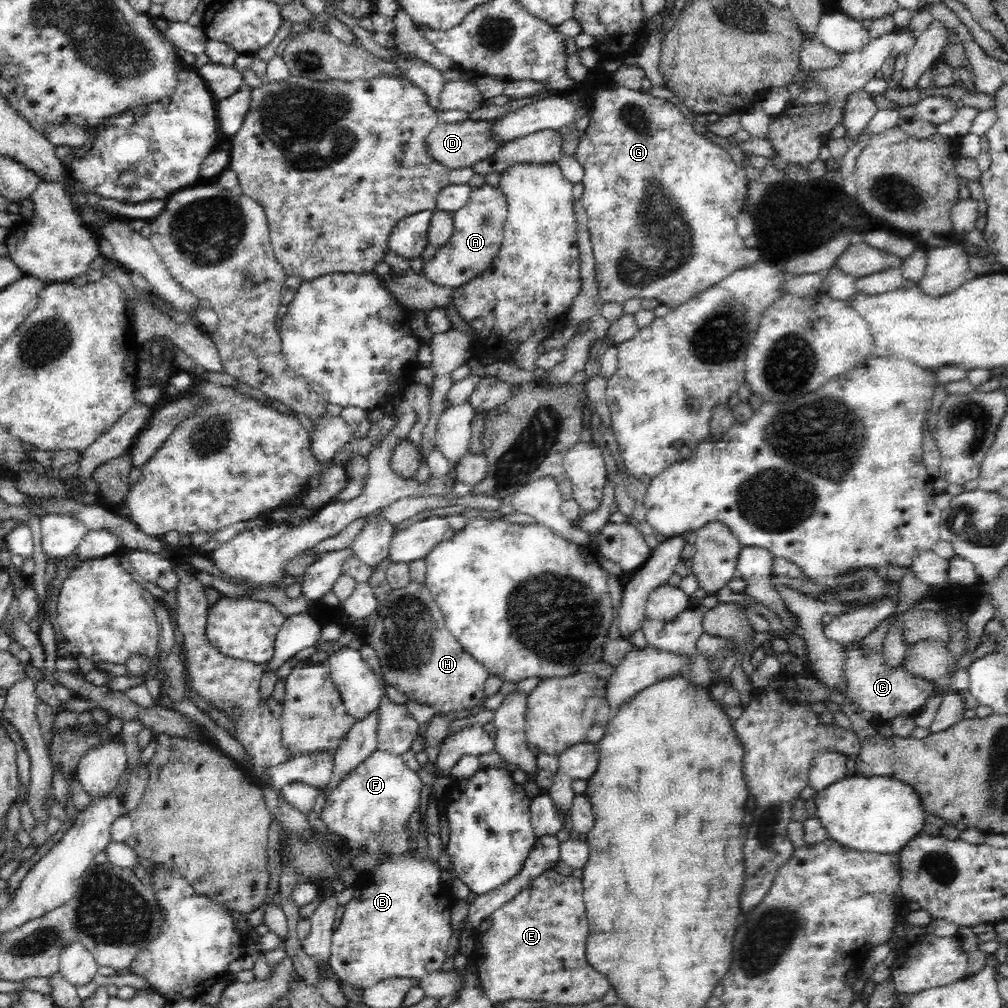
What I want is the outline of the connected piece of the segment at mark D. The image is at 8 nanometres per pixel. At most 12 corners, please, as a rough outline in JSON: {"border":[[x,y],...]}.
{"border":[[490,120],[439,123],[426,152],[447,169],[471,167],[500,146]]}

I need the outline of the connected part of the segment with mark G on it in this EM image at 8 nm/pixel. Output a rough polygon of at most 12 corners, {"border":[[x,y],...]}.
{"border":[[596,88],[576,159],[602,302],[760,260],[748,178],[670,101]]}

